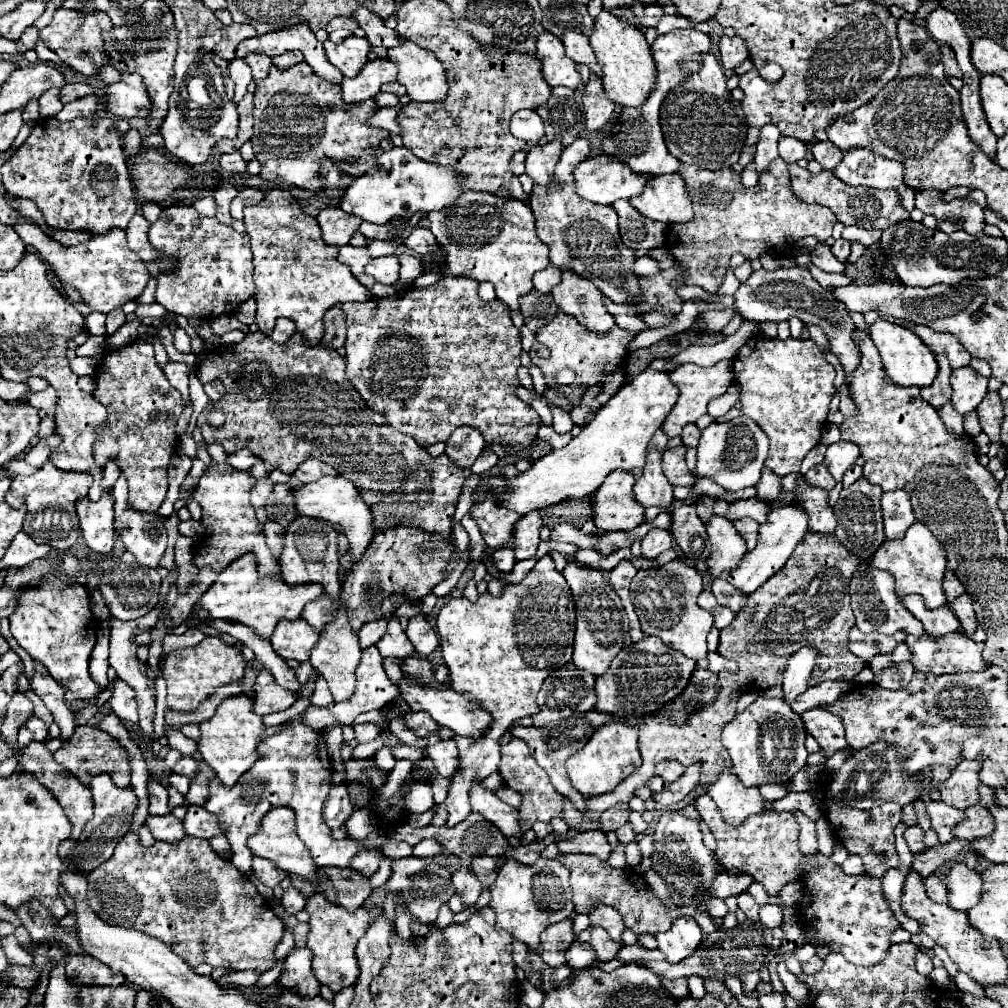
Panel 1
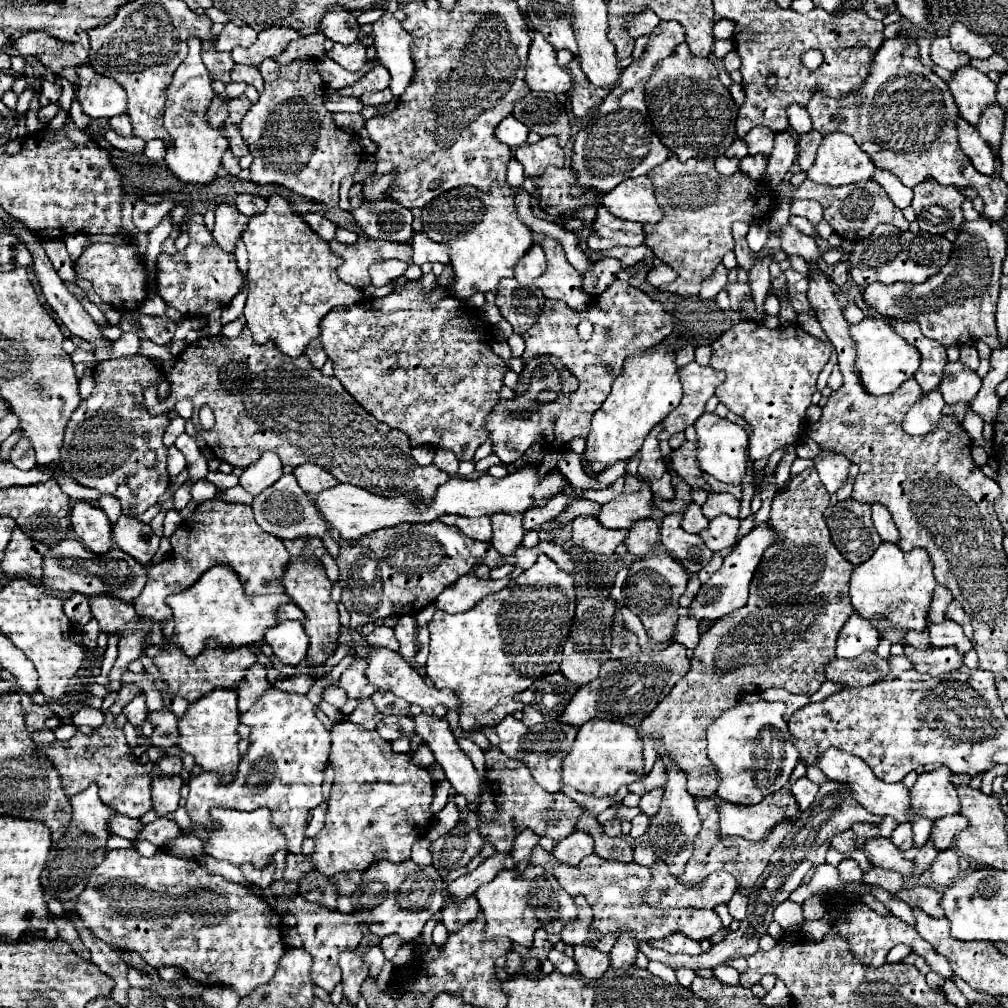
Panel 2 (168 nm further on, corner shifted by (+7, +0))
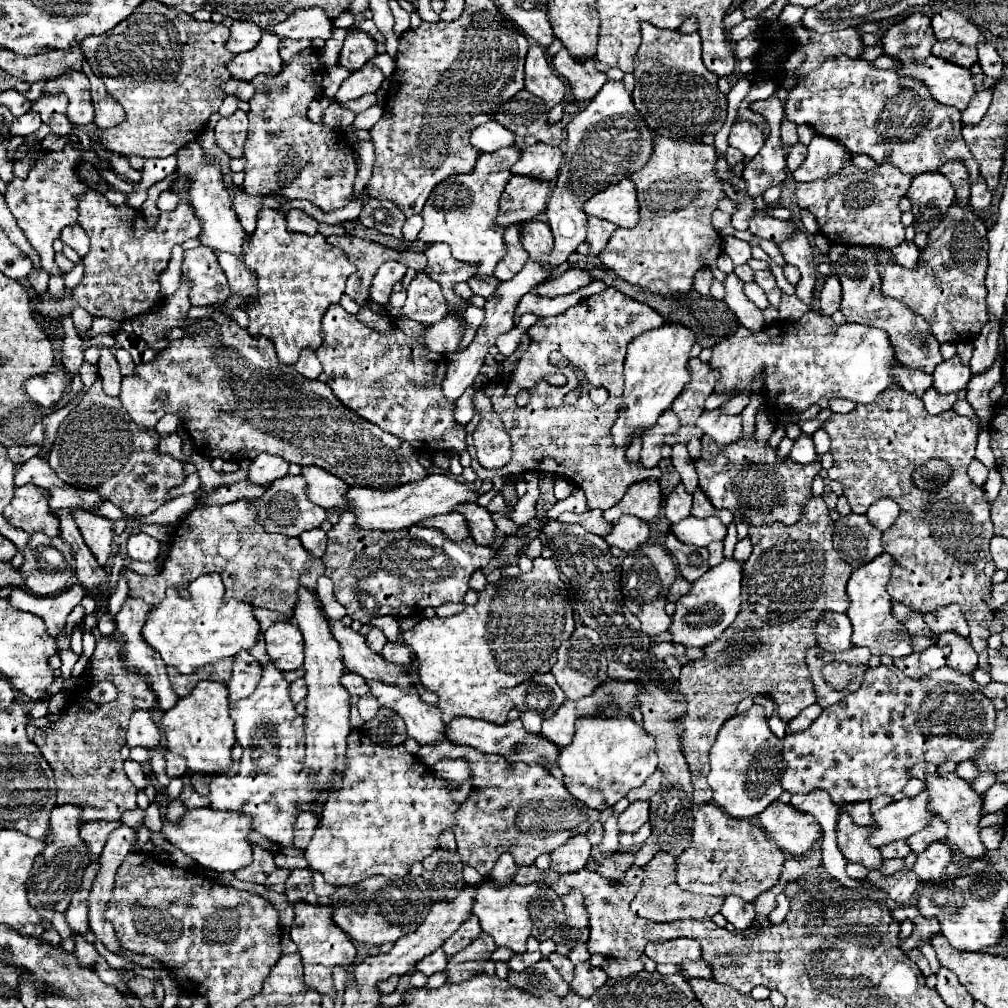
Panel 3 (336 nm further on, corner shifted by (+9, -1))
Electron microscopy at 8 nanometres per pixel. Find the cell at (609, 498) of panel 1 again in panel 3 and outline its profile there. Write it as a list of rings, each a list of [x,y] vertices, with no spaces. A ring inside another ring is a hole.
[[[642,480],[642,482],[636,482],[628,488],[628,492],[624,494],[624,498],[616,504],[616,508],[610,508],[604,512],[604,518],[614,524],[622,514],[632,514],[632,516],[638,516],[642,520],[652,520],[658,512],[660,512],[660,506],[662,506],[662,490],[660,490],[660,484],[658,480]]]

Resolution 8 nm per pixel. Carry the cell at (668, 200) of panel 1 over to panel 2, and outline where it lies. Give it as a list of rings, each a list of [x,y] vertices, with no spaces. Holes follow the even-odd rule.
[[[648,177],[626,179],[604,195],[602,201],[612,215],[638,223],[658,223],[662,219],[660,205],[656,203],[654,183]]]

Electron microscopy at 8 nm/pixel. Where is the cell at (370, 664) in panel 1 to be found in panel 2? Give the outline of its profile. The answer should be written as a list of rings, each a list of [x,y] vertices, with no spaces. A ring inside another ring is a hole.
[[[356,657],[348,665],[348,669],[342,673],[340,681],[338,681],[338,685],[342,689],[346,689],[350,699],[358,699],[360,701],[360,699],[368,699],[368,697],[372,697],[376,693],[376,687],[370,685],[368,679],[366,679],[366,669],[368,669],[366,663],[368,661],[364,657]]]

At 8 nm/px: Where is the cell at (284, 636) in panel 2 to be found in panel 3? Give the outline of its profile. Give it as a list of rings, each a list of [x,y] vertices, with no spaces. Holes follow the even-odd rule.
[[[276,622],[264,632],[270,660],[280,672],[296,670],[304,664],[302,632],[294,622]]]

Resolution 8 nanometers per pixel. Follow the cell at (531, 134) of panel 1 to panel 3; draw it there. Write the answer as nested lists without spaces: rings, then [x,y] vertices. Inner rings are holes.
[[[488,120],[482,126],[476,126],[470,132],[470,144],[478,150],[478,152],[494,152],[502,146],[510,146],[516,142],[516,136],[512,132],[508,132],[504,126],[496,124],[494,120]]]

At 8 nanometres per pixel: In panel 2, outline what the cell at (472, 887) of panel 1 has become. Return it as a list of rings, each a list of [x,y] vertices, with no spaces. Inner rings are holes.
[[[446,895],[444,907],[442,907],[442,923],[446,925],[448,933],[454,933],[454,931],[460,931],[464,923],[476,919],[478,911],[480,911],[480,907],[478,907],[476,895],[470,895],[468,899],[464,899],[460,903],[452,903]]]

